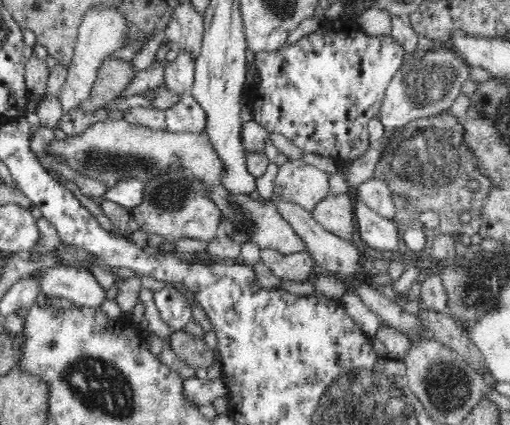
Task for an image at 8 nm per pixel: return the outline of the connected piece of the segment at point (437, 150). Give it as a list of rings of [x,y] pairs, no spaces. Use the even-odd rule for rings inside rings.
[[[445,111],[439,117],[409,121],[407,125],[395,127],[391,131],[393,137],[389,143],[385,143],[387,147],[375,165],[373,177],[385,180],[389,186],[393,205],[396,205],[396,217],[392,220],[399,233],[403,236],[411,227],[422,230],[429,239],[435,234],[454,237],[467,234],[471,237],[478,233],[481,212],[492,192],[492,182],[481,170],[479,158],[467,142],[461,119],[457,119],[451,111]],[[423,210],[432,210],[439,217],[435,231],[419,222],[418,214]],[[461,211],[470,213],[468,224],[461,222]]]

